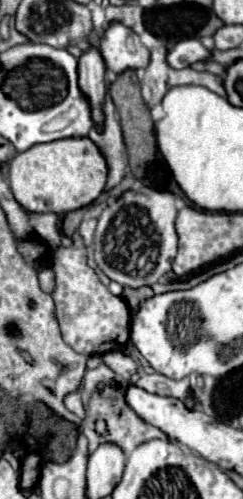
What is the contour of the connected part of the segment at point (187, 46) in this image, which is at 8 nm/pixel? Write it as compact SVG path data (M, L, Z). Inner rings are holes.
M197 38L181 40L167 50L167 64L171 68L187 68L189 64L207 58L209 58L209 50Z

